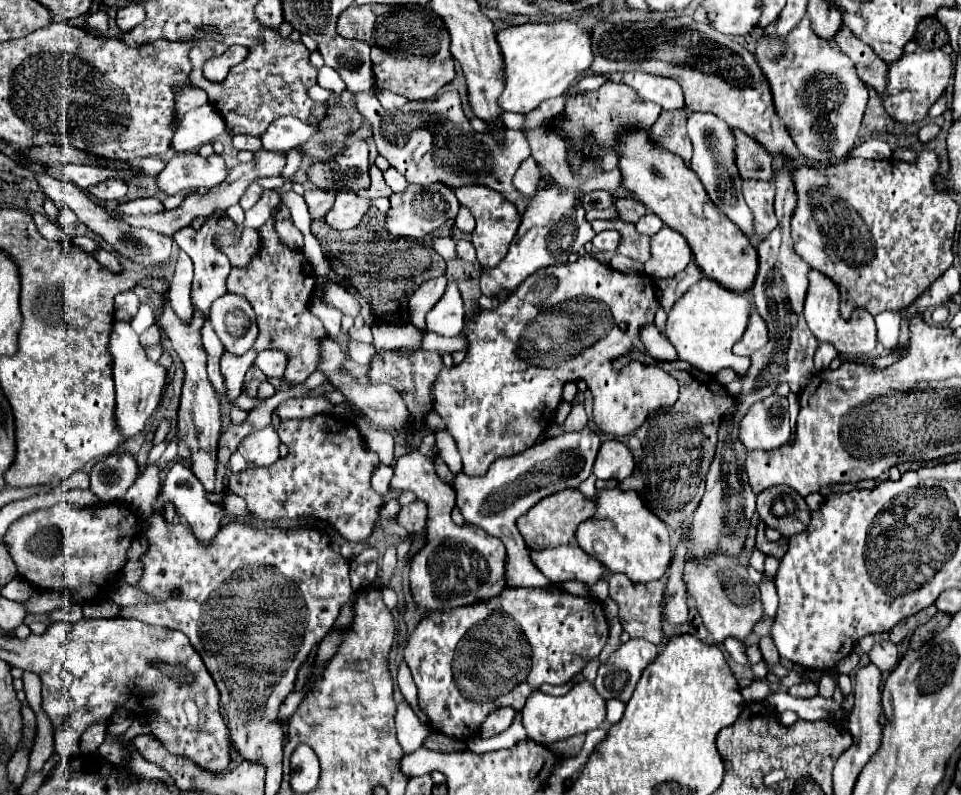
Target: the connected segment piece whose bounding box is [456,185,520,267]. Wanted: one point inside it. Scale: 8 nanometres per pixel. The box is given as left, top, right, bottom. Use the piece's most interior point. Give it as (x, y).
(497, 220)

